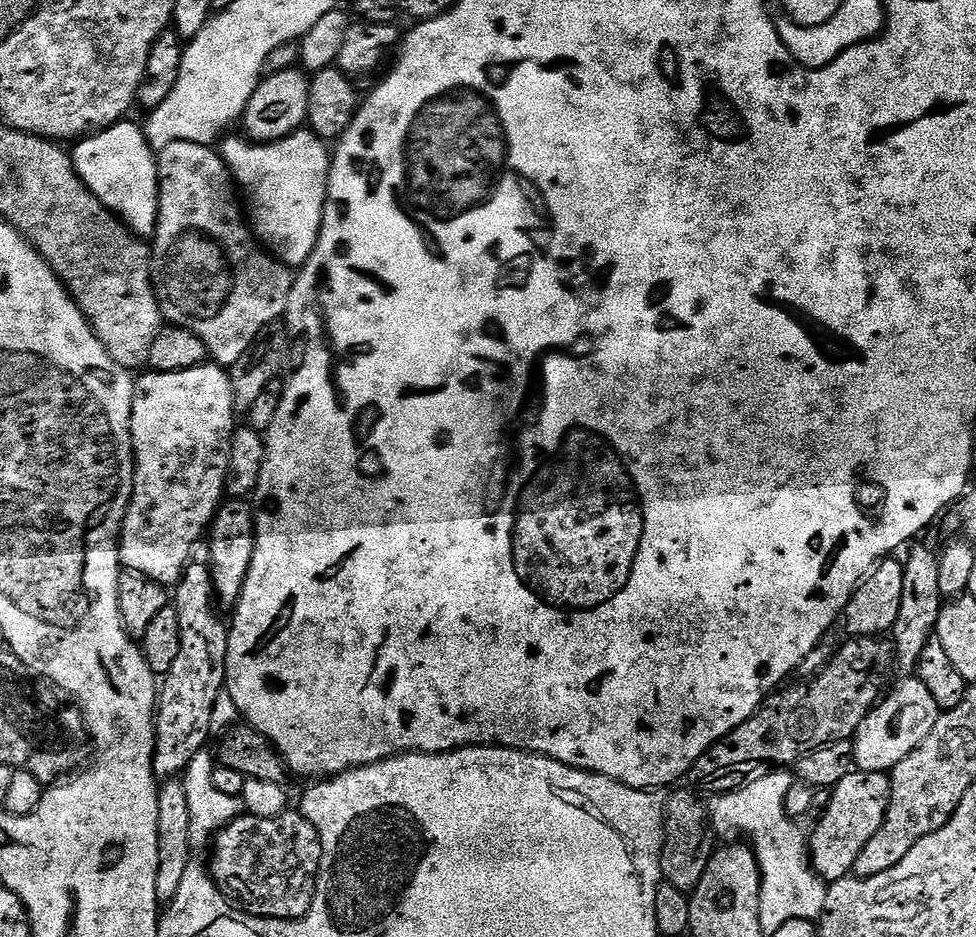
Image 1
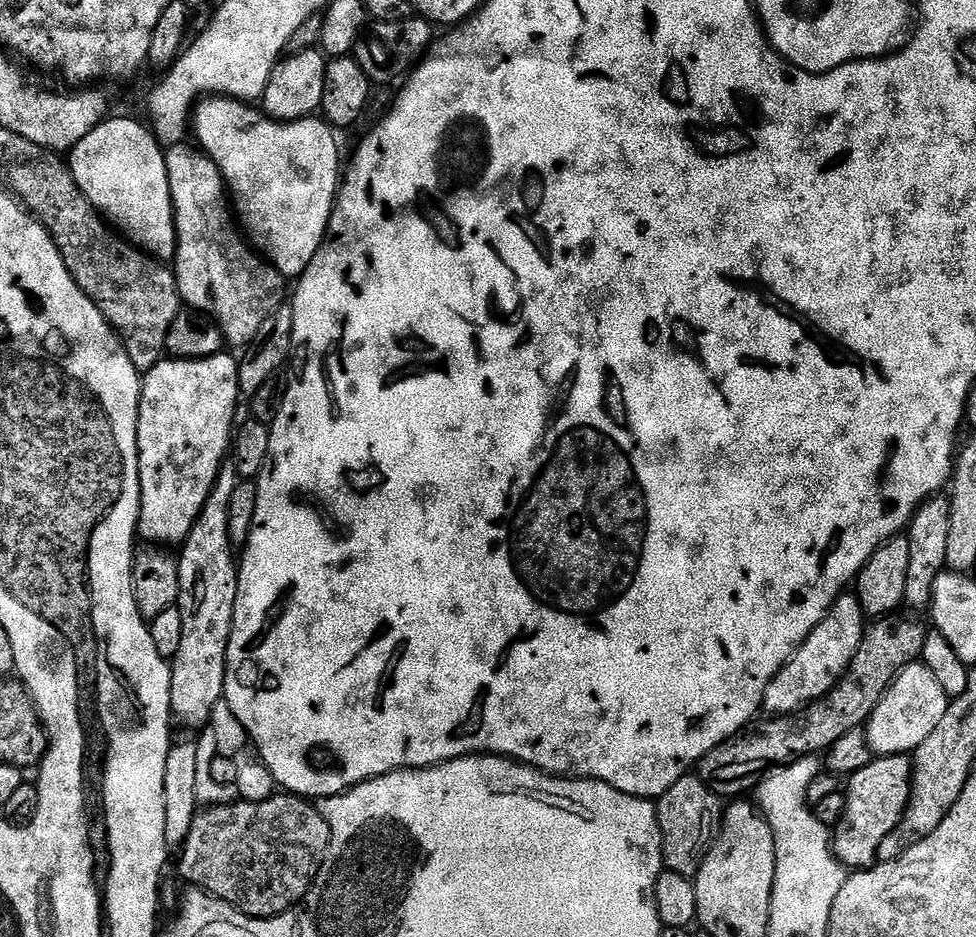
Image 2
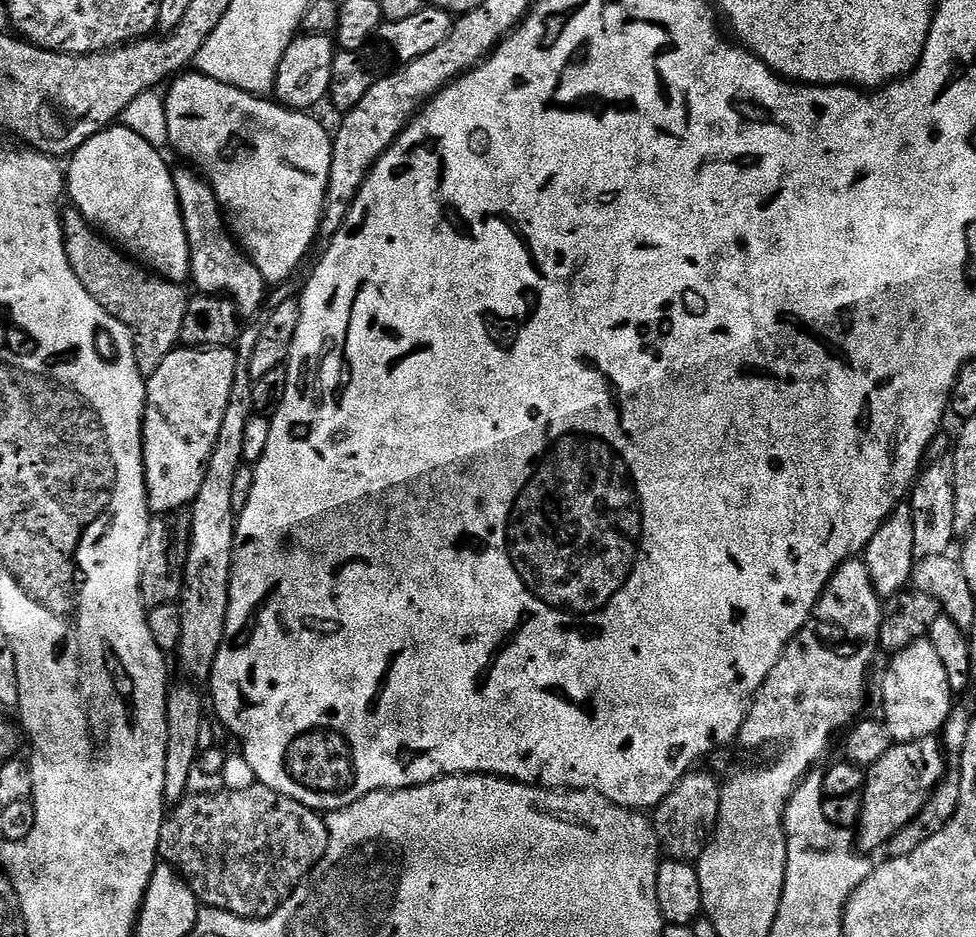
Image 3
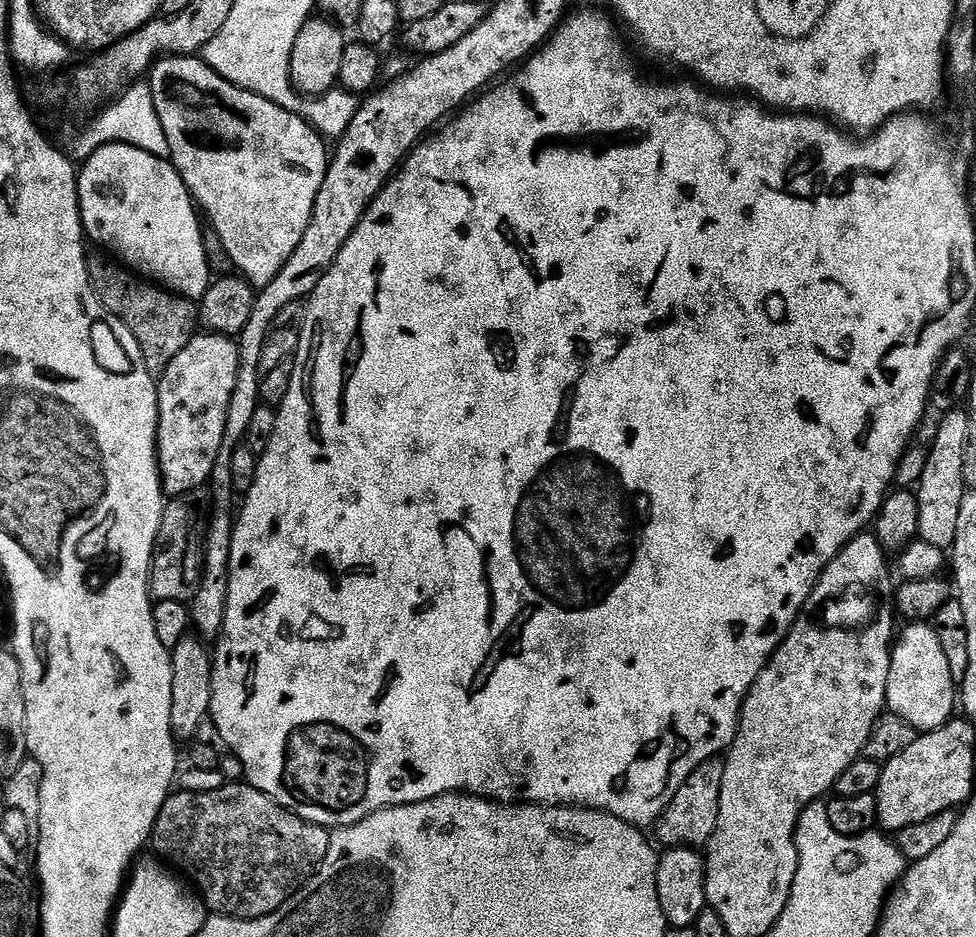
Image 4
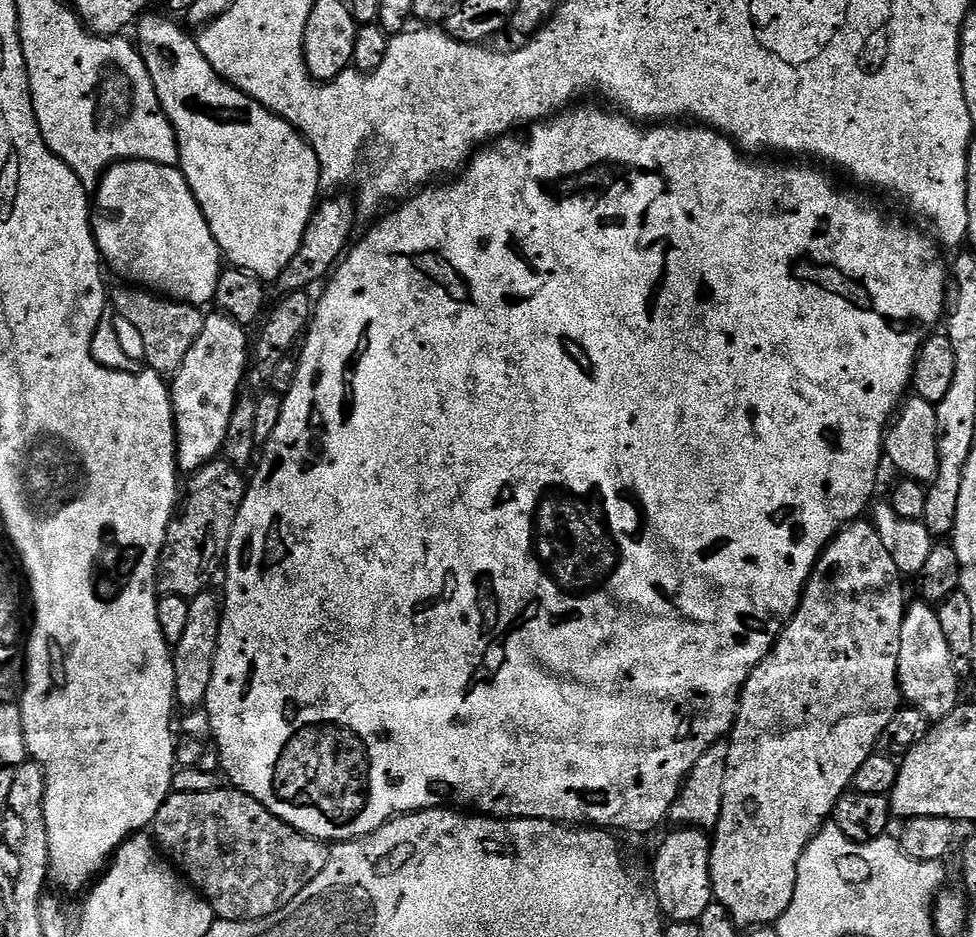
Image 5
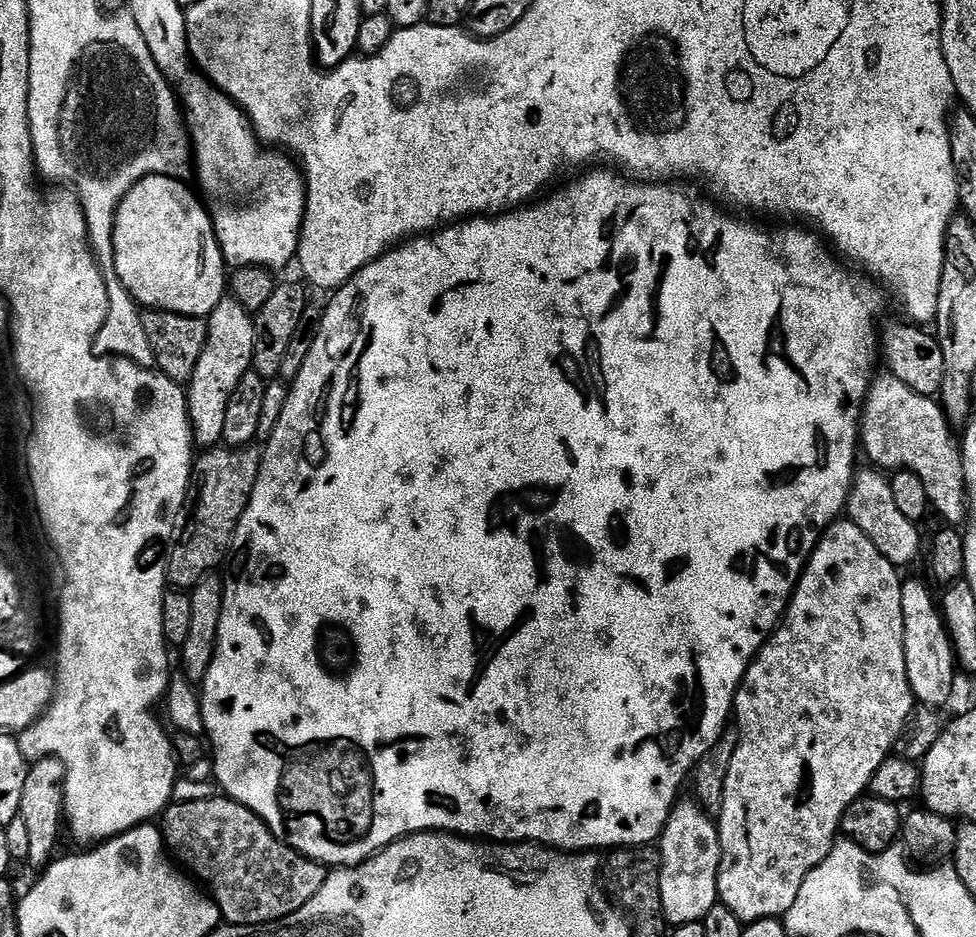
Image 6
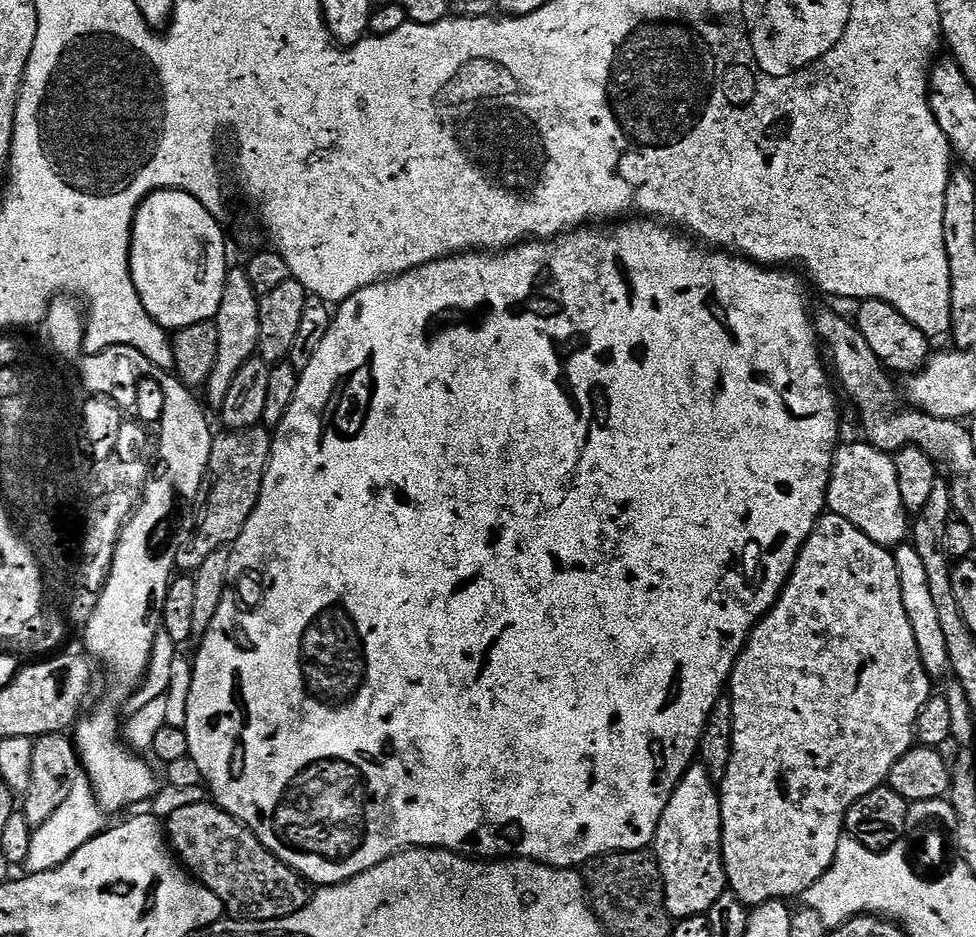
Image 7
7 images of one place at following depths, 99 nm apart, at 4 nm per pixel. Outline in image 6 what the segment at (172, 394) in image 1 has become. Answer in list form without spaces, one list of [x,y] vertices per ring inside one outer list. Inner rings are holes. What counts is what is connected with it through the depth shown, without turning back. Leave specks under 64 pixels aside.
[[[230,294],[222,297],[218,306],[214,306],[214,310],[206,319],[208,321],[206,346],[202,350],[202,358],[198,358],[198,366],[194,366],[194,378],[186,386],[188,421],[192,424],[195,443],[204,450],[219,445],[224,439],[222,429],[226,426],[226,406],[230,403],[230,394],[234,394],[242,374],[249,372],[252,367],[254,326],[256,325],[253,313],[248,312],[246,306],[242,306],[242,302],[238,302]]]

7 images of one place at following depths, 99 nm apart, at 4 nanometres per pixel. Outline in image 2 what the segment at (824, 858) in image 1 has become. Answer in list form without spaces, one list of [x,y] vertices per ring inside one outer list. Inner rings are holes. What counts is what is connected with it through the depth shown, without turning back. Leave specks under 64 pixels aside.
[[[907,755],[876,756],[862,770],[852,773],[846,780],[848,797],[844,800],[844,813],[832,832],[832,853],[848,870],[863,870],[877,863],[878,846],[886,834],[898,826],[912,793],[912,761]]]

